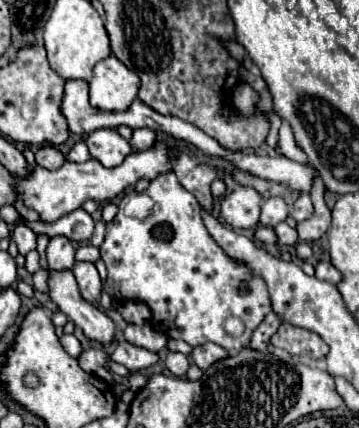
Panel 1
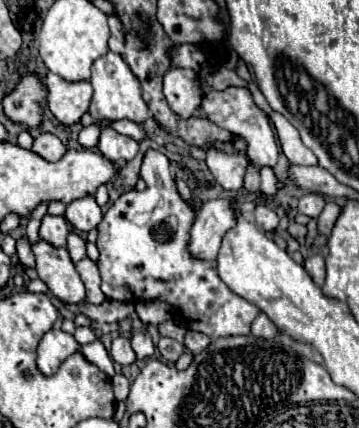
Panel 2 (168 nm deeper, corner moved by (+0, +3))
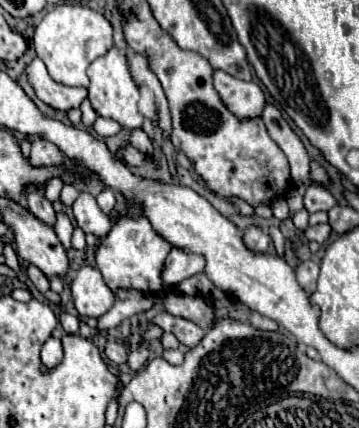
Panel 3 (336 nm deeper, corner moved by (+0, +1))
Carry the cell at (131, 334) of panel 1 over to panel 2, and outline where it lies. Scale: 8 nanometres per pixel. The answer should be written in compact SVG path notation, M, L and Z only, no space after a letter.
M138 331L132 335L132 349L138 355L138 359L146 359L154 355L154 343L152 337L146 331Z

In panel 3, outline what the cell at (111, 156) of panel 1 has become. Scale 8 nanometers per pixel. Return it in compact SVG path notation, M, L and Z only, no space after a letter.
M126 145L126 147L122 149L122 159L124 159L124 163L130 165L130 167L142 167L142 165L146 163L146 155L140 153L140 151L136 151L132 145Z

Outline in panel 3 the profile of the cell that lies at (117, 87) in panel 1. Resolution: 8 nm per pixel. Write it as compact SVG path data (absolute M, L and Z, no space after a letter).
M112 47L106 55L98 57L90 67L88 67L88 77L90 77L90 87L88 87L88 97L92 101L94 111L100 117L106 119L114 119L118 121L124 129L136 129L142 127L142 113L138 111L138 87L130 77L128 65L126 65L126 57L124 51L120 51L118 47Z

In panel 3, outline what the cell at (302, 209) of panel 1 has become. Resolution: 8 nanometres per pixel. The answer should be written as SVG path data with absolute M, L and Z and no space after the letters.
M310 185L304 193L304 207L308 213L316 213L316 211L328 211L336 205L338 201L334 199L334 195L320 185Z

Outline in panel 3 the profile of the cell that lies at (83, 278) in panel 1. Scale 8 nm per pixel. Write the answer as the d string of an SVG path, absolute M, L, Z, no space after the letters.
M82 267L72 281L72 299L80 317L102 317L114 303L114 293L96 267Z

